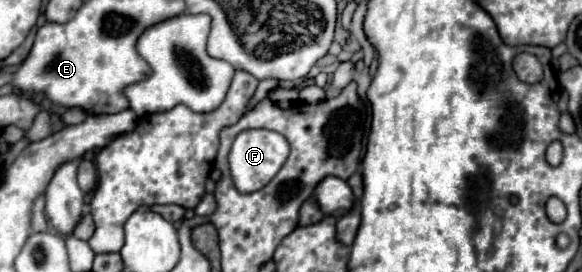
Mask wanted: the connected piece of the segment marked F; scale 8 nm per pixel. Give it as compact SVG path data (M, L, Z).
M250 129L250 131L242 131L230 149L228 155L228 163L230 163L230 173L232 173L232 181L236 185L236 189L240 193L252 193L262 189L284 165L284 161L288 159L288 151L290 145L288 141L274 131L266 131L266 129Z

